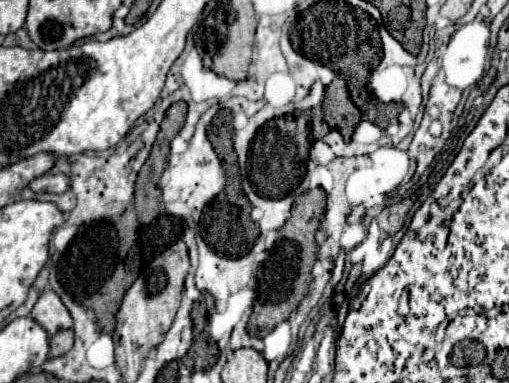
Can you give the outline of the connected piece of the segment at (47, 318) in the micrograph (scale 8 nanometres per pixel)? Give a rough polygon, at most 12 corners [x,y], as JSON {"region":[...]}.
{"region":[[44,291],[32,319],[48,335],[72,327],[72,317],[60,297]]}

